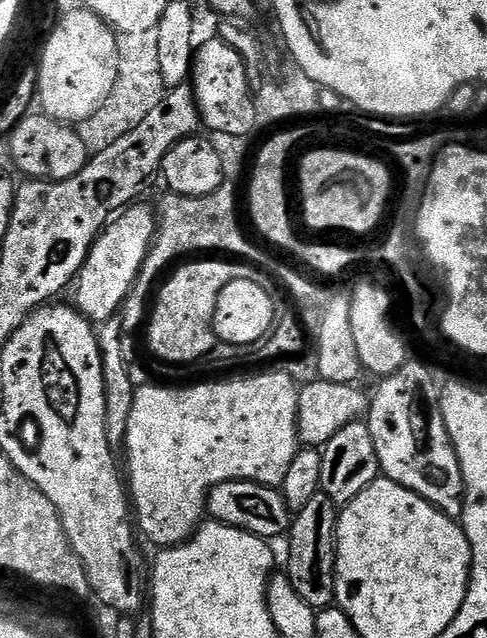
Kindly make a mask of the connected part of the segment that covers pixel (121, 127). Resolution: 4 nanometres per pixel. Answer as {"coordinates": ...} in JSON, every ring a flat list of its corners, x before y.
{"coordinates":[[155,31,142,34,117,35,118,42,118,82,114,82,114,90,110,90,110,98,90,114,80,125,78,131,82,142,88,148,89,153,95,154,106,150,106,146,114,146,122,134,130,134,138,122,158,106,166,95,166,89,162,82,162,70,158,66,158,42]]}

